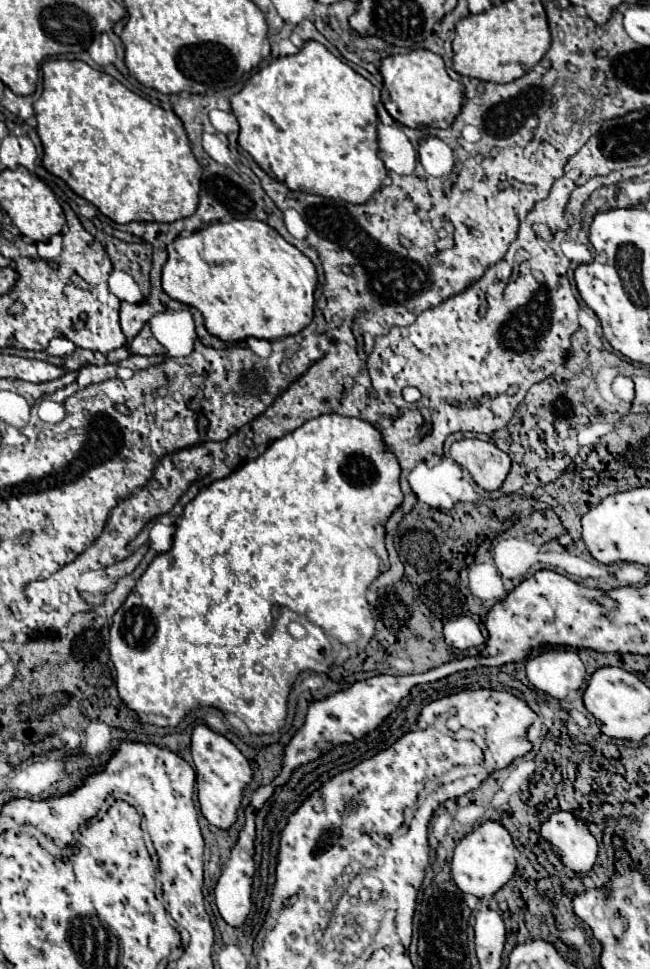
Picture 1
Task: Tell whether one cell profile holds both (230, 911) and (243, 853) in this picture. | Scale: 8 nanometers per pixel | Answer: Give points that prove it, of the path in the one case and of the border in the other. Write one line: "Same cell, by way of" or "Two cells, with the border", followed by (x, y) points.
Same cell, by way of (229, 898), (236, 862)

